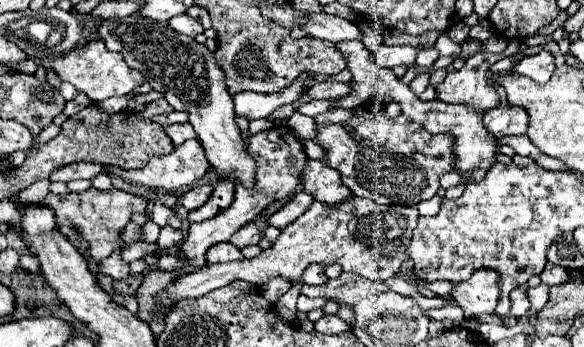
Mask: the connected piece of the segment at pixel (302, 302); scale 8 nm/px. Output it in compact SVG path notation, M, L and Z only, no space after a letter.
M304 295L298 297L298 311L304 311L304 313L308 313L312 309L322 309L324 305L326 305L324 297L320 297L320 299L308 299Z

